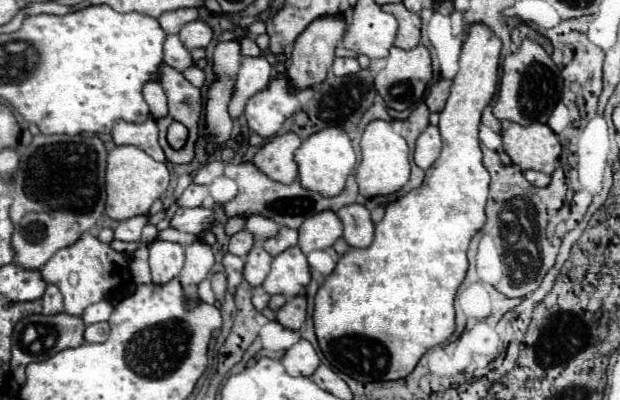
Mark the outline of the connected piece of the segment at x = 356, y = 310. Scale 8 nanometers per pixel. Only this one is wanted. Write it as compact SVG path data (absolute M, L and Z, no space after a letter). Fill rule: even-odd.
M473 24L469 28L459 56L459 72L453 78L447 104L439 114L443 150L435 164L425 172L425 182L407 196L401 196L397 202L389 204L383 220L375 226L373 244L363 250L351 248L343 254L331 276L323 276L309 266L311 282L321 283L314 298L313 312L319 348L335 370L359 382L405 378L429 348L445 344L455 330L453 298L469 266L465 252L471 236L485 224L489 174L481 162L477 132L481 112L497 92L499 50L501 40L485 24Z

